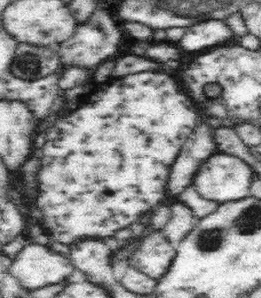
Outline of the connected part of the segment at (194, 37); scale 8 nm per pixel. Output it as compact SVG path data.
M207 21L207 23L199 23L187 28L183 39L178 43L181 51L195 53L195 51L203 51L209 47L227 43L229 39L236 38L225 21Z

